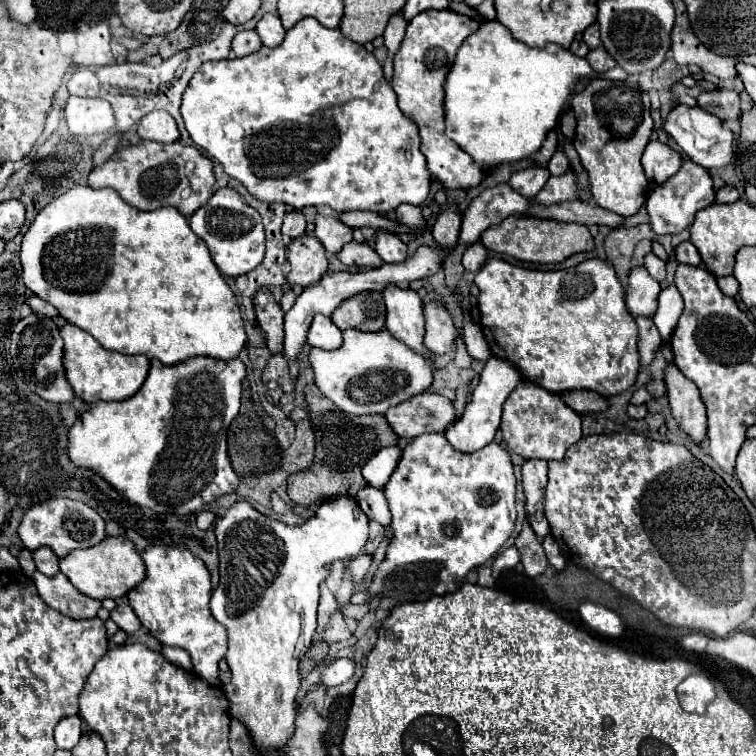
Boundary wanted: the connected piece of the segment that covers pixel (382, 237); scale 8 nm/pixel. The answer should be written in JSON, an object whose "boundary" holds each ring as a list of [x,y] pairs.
{"boundary":[[[381,232],[375,240],[375,252],[383,262],[403,262],[407,258],[407,246],[391,232]]]}

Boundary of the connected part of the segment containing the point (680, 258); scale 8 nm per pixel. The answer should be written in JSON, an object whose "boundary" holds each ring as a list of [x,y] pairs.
{"boundary":[[[683,242],[675,248],[675,258],[679,264],[687,264],[687,266],[699,266],[701,264],[701,256],[697,252],[697,248],[691,242]]]}

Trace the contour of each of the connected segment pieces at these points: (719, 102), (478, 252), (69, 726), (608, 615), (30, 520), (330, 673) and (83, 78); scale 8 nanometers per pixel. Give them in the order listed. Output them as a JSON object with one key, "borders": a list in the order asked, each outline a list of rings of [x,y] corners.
{"borders":[[[[709,90],[697,96],[697,106],[709,114],[715,114],[721,120],[739,118],[739,94],[731,90]]],[[[475,242],[471,246],[467,246],[465,254],[463,254],[463,268],[465,270],[479,270],[483,266],[487,258],[487,250],[483,248],[481,242]]],[[[65,716],[55,726],[55,742],[61,750],[71,750],[81,738],[81,720],[79,716]]],[[[585,602],[585,604],[579,606],[579,614],[591,630],[595,630],[603,636],[613,636],[615,638],[615,636],[621,636],[621,632],[623,632],[621,618],[605,606]]],[[[51,498],[25,512],[19,524],[19,538],[29,550],[49,546],[59,558],[63,558],[75,548],[89,548],[99,544],[105,538],[105,522],[91,506],[85,506],[83,502],[69,498]]],[[[335,658],[333,662],[329,662],[321,674],[321,680],[325,686],[339,686],[343,682],[347,682],[351,676],[355,674],[355,660],[353,658]]],[[[77,70],[67,82],[67,90],[71,96],[83,96],[93,98],[99,94],[99,82],[97,76],[91,70]]]]}

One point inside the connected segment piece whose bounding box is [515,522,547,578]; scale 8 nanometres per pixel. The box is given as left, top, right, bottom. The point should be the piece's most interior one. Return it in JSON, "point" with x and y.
{"point":[533,558]}

